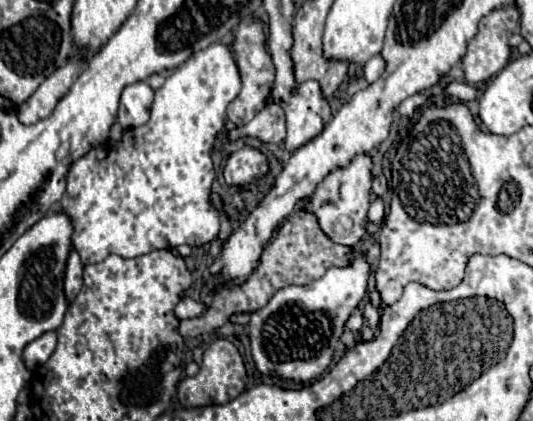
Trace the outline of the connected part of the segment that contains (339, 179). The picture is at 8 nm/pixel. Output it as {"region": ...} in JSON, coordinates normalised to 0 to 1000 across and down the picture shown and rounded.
{"region":[[[690,366],[668,371],[649,404],[630,404],[612,428],[593,447],[589,466],[578,480],[578,499],[585,499],[597,513],[600,542],[627,570],[630,580],[645,584],[664,584],[668,575],[679,570],[690,532],[690,485],[694,485],[694,437],[698,437],[698,380]]]}

